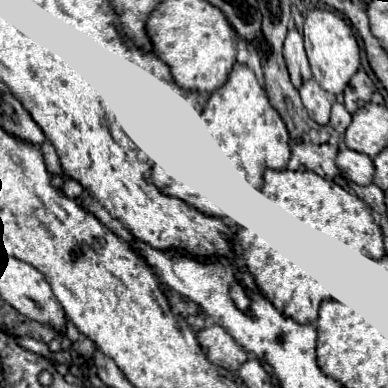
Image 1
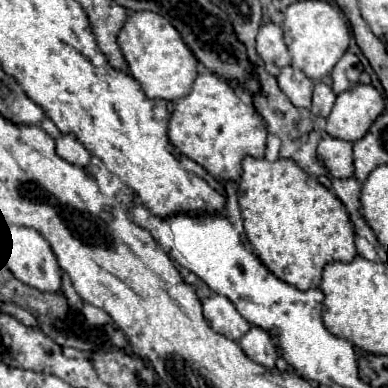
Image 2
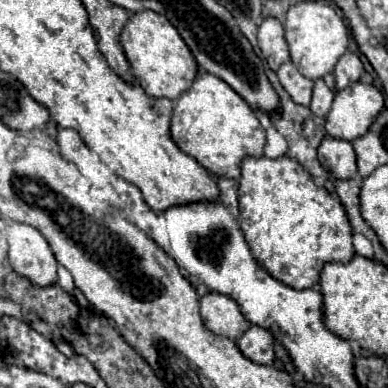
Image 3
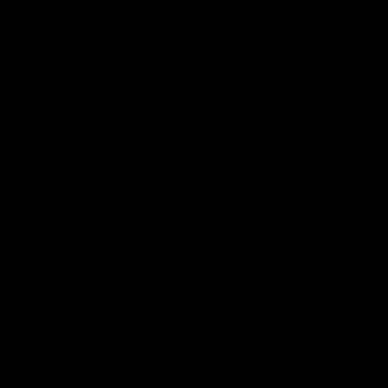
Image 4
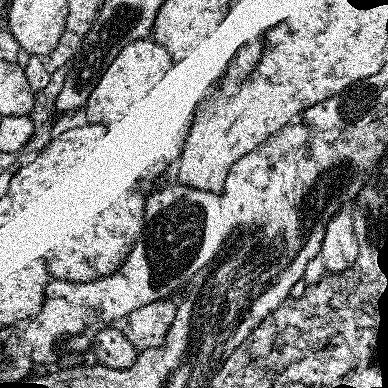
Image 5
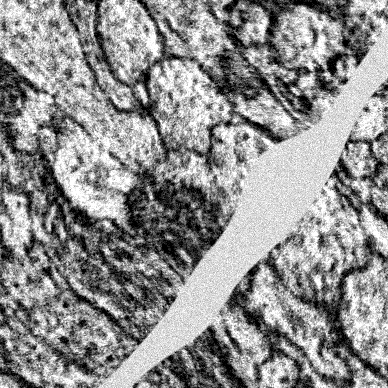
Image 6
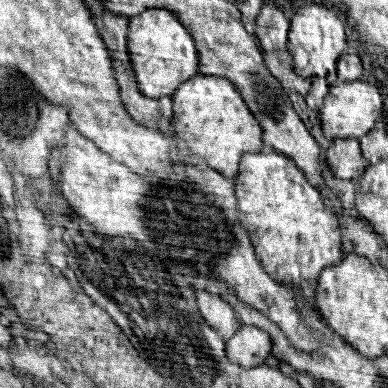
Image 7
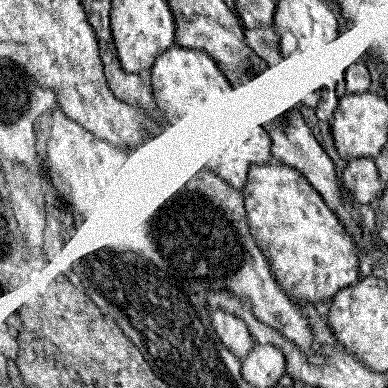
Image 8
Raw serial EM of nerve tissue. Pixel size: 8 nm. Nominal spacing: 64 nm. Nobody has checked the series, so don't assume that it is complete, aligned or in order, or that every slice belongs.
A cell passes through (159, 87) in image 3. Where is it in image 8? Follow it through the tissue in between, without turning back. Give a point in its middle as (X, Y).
(141, 23)

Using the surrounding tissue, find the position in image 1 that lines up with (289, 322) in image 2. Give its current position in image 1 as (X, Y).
(284, 355)

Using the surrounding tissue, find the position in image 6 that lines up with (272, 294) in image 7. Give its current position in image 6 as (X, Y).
(297, 314)

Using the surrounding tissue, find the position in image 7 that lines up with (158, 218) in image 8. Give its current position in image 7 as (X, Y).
(144, 200)

